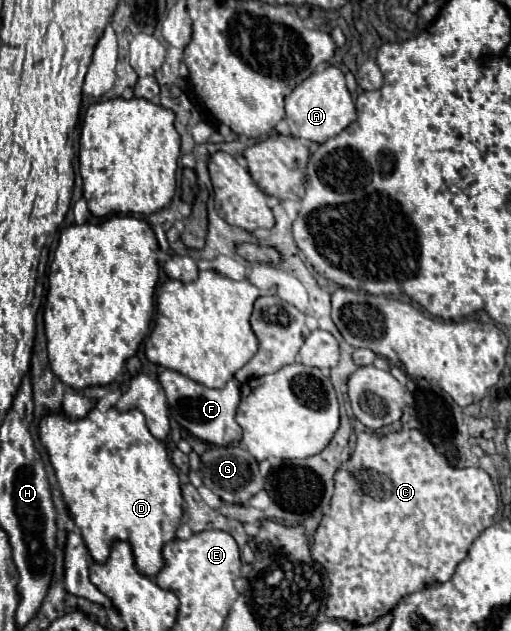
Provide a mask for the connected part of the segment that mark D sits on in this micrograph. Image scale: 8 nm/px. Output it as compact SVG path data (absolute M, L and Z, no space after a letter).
M92 407L86 417L72 419L64 411L50 411L46 419L40 419L38 433L56 471L68 511L74 525L80 529L92 559L104 563L108 559L110 545L116 539L128 541L134 551L136 569L146 577L154 577L164 565L162 547L174 539L174 531L180 523L182 493L176 467L170 461L164 445L148 431L144 415L138 409L118 411L116 407L110 407L108 411L100 411L98 407Z

